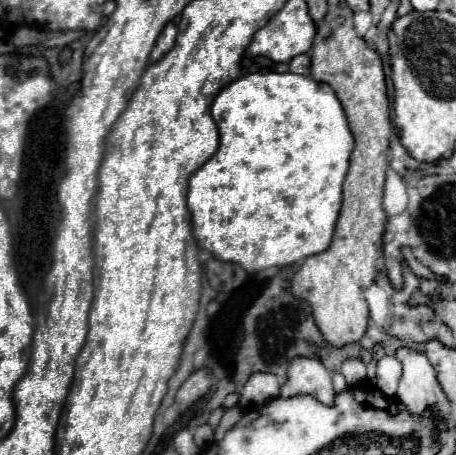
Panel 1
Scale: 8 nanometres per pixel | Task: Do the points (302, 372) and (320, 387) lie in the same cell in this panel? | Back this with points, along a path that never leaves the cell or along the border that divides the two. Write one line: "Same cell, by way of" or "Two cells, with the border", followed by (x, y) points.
Same cell, by way of (316, 374)

